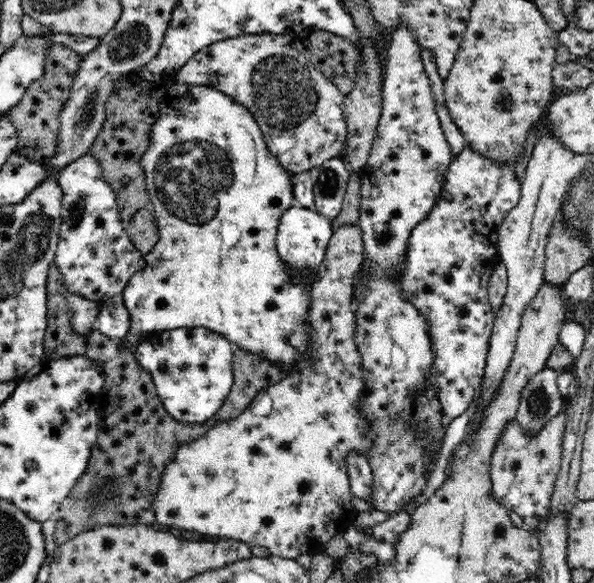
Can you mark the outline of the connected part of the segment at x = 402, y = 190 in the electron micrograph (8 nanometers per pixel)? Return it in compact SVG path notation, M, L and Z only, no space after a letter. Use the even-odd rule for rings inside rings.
M407 22L399 24L401 27L395 29L391 49L387 51L387 65L382 81L384 101L376 138L373 140L371 155L365 167L357 172L361 185L358 190L361 203L358 206L357 225L362 237L362 270L361 278L354 287L353 308L353 343L363 360L363 391L357 397L357 408L359 416L367 422L367 459L373 472L373 493L367 503L373 509L390 514L402 511L403 505L407 505L413 497L421 495L427 483L427 457L423 455L423 447L433 447L437 437L441 447L445 435L445 425L441 423L441 401L438 389L434 387L431 379L435 352L429 322L415 305L403 299L398 281L394 277L400 272L398 265L407 259L405 253L408 251L413 228L428 216L430 209L433 209L441 196L446 184L445 175L454 158L436 112L432 85L421 57L420 41Z

